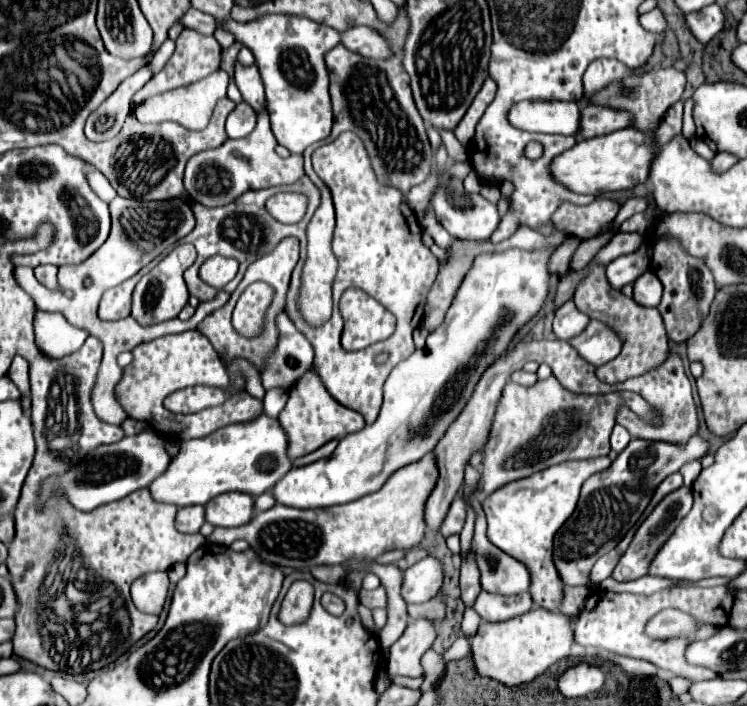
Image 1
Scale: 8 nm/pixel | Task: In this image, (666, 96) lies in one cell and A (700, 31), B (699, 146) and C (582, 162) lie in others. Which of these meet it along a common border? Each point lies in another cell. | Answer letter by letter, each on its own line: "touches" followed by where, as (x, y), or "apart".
A: apart
B: apart
C: touches (640, 129)

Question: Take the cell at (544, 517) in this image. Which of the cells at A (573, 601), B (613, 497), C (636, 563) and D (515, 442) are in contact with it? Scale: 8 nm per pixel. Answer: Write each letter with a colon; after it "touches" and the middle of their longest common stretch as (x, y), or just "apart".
A: touches (560, 598)
B: touches (567, 519)
C: apart
D: touches (543, 469)

